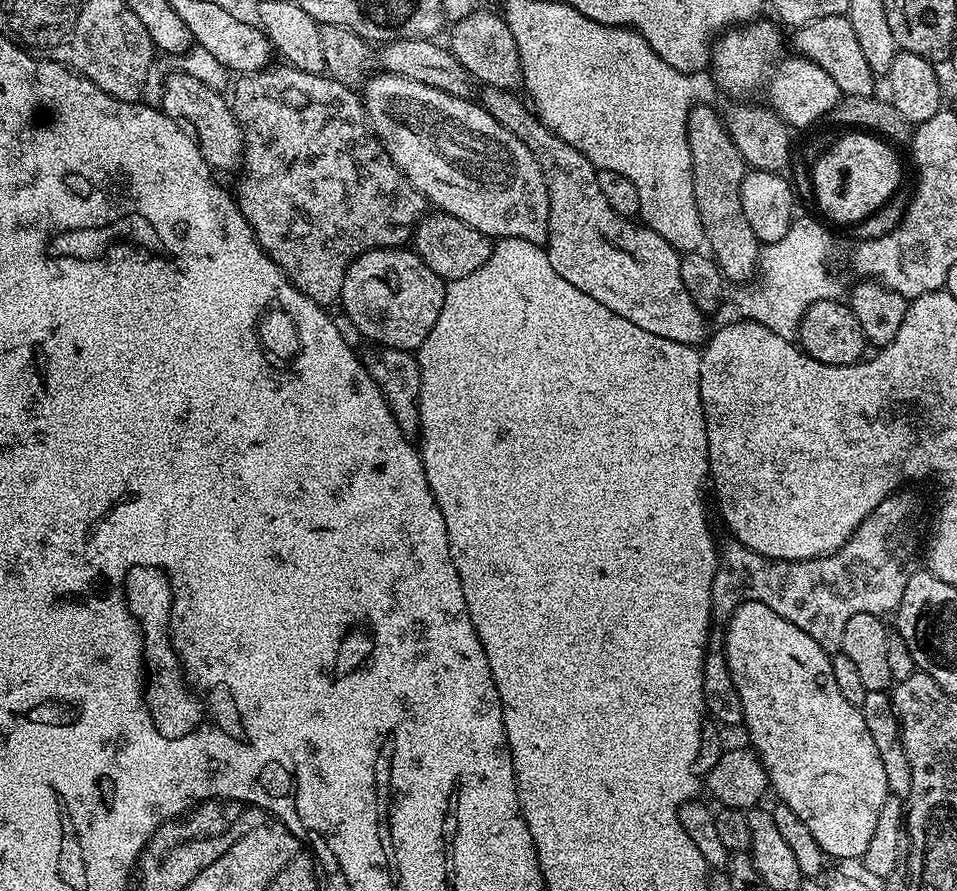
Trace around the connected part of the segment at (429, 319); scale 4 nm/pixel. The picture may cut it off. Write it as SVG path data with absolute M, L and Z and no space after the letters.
M404 246L375 248L356 257L346 270L338 304L344 307L349 322L366 339L373 340L373 345L416 350L442 314L445 287L446 281L434 274L415 251Z

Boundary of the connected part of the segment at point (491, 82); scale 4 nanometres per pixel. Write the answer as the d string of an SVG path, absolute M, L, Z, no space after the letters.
M487 7L478 9L474 14L455 21L451 25L452 33L446 39L447 47L466 66L473 81L489 88L506 88L516 90L521 87L522 73L520 71L520 55L514 36L510 34L508 23L499 11L488 12Z

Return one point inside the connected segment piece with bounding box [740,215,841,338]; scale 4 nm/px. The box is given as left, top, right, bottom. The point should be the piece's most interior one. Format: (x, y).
(791, 280)

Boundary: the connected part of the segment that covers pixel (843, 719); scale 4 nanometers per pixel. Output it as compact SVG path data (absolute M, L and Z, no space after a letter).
M746 602L738 605L732 615L727 617L728 629L724 632L724 661L730 670L730 678L738 690L738 698L742 700L742 714L744 722L743 731L748 731L747 743L753 752L760 757L762 766L768 775L768 783L771 791L776 792L776 800L781 804L790 806L806 826L810 826L810 834L814 834L814 842L824 851L825 857L836 860L856 860L859 861L866 854L866 846L870 846L870 837L874 834L874 826L878 823L878 810L882 810L882 802L890 795L886 786L886 774L882 771L882 758L878 758L878 746L874 746L874 738L870 738L870 730L866 730L866 722L862 718L857 705L846 702L846 698L838 691L838 686L834 682L834 670L832 669L832 656L806 634L806 630L798 630L794 622L782 618L782 614L774 614L770 606L762 602Z

